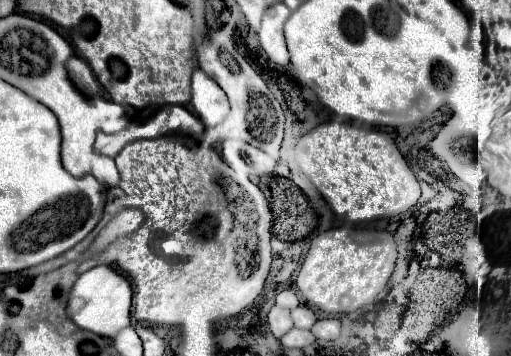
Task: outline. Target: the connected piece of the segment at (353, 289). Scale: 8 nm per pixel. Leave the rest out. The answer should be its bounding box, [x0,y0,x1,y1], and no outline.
[296,227,396,313]

